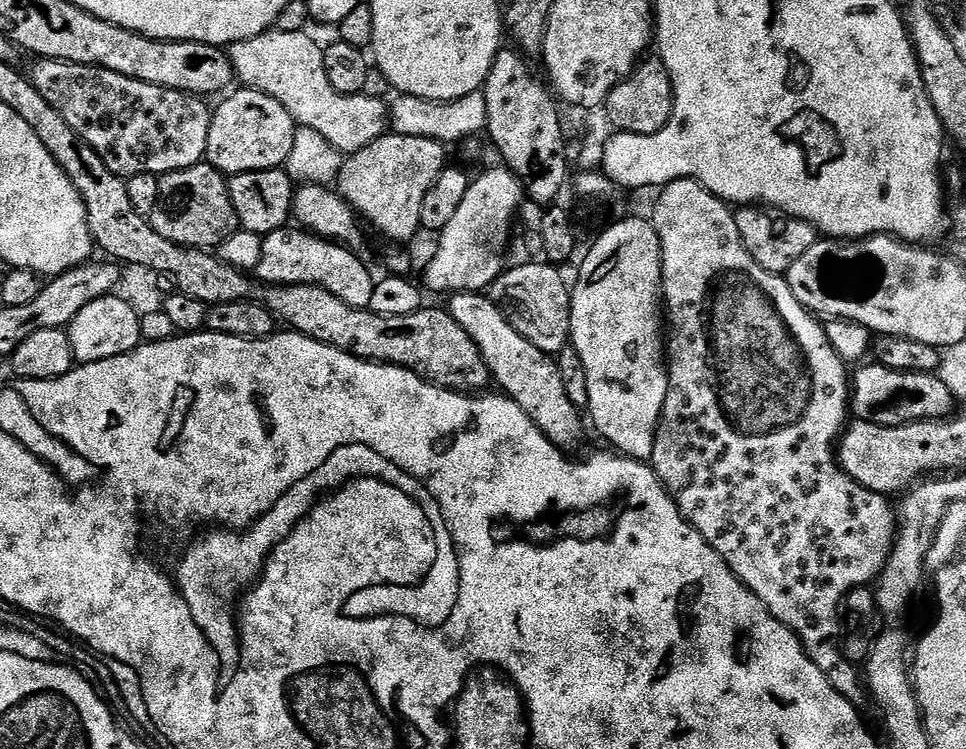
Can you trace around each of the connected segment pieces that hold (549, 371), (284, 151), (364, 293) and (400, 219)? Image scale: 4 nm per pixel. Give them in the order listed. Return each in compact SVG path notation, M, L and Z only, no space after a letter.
M454 292L447 297L446 310L474 338L474 346L482 354L488 367L488 375L497 384L499 391L509 396L550 438L557 446L576 444L584 436L584 424L580 421L581 409L566 398L566 386L562 386L562 374L558 370L555 359L549 353L538 350L534 342L530 342L517 330L511 319L499 308L495 299L487 300L487 295L479 292Z
M241 87L239 91L225 95L221 99L225 100L215 105L210 122L207 163L229 177L237 176L239 172L287 165L298 129L296 121L274 98L253 88Z
M285 226L264 237L262 259L254 273L257 281L269 286L274 284L309 284L322 290L330 290L334 298L346 302L352 308L370 309L376 280L372 272L356 257L353 249L344 247L323 236L315 235L296 226Z
M395 134L382 135L374 142L370 142L370 146L351 153L343 161L338 179L339 194L346 203L351 204L365 225L373 224L386 239L412 240L416 232L421 231L422 198L426 198L430 186L434 186L437 178L444 173L446 167L444 152L446 152L445 145L438 140Z

